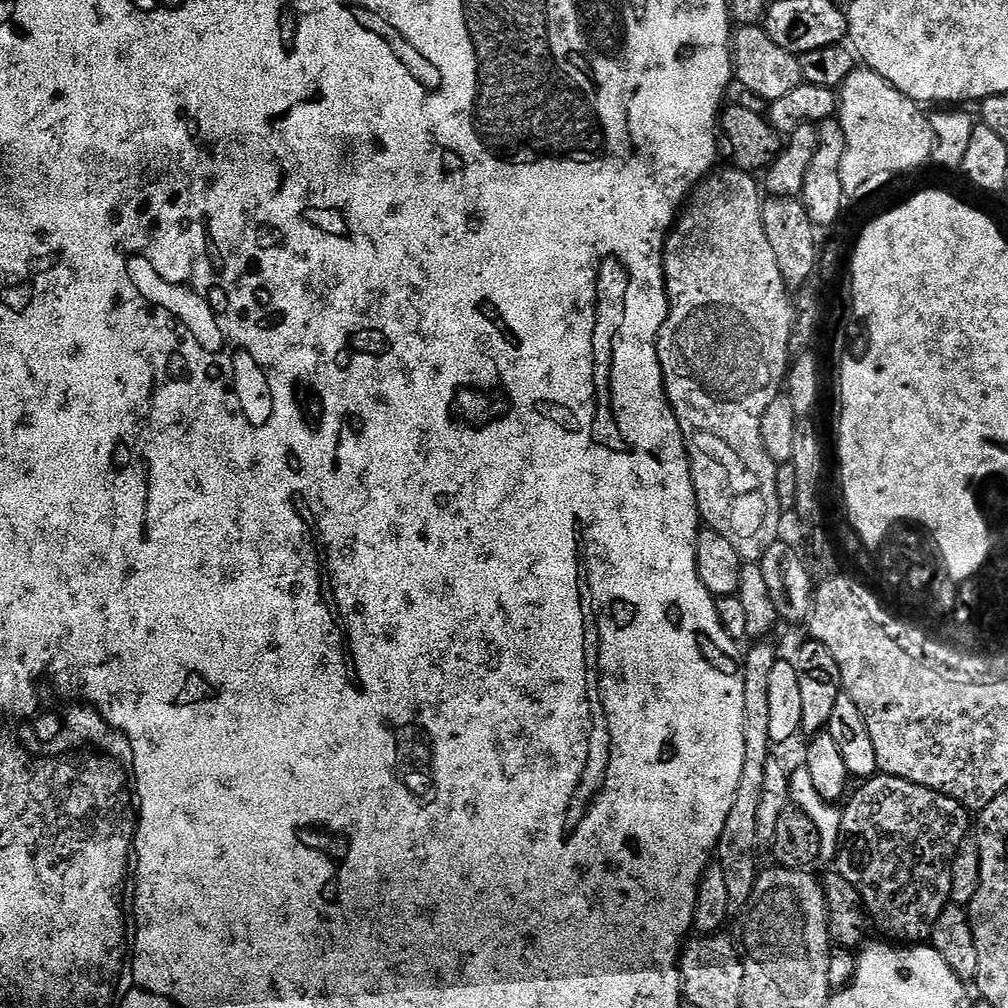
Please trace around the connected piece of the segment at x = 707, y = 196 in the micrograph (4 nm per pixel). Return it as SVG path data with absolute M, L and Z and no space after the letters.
M728 166L725 172L720 171L713 171L711 175L696 185L694 195L687 201L683 211L679 213L674 230L669 232L668 238L664 242L664 281L668 286L668 317L662 326L656 345L658 346L658 362L662 366L664 375L664 389L680 423L684 444L688 447L688 460L700 519L707 527L722 534L722 538L727 538L745 562L758 562L764 557L766 550L770 550L770 546L781 539L782 513L778 500L778 489L775 486L778 465L772 461L770 454L766 454L766 446L762 446L762 414L766 414L770 402L774 402L774 398L781 395L786 384L790 367L788 347L796 322L796 309L793 293L782 278L782 270L778 270L778 258L774 258L770 238L766 238L766 226L762 226L764 200L757 177L753 173L741 172L732 166Z

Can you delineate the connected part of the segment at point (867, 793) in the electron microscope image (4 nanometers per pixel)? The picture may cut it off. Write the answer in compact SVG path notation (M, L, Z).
M877 774L863 781L859 787L860 789L857 790L856 794L854 792L847 801L847 804L849 803L848 806L846 807L845 805L842 810L840 817L840 846L834 861L835 867L842 874L842 878L846 878L846 882L850 882L850 886L854 886L854 890L858 890L858 894L862 894L862 902L868 910L871 923L875 927L877 924L880 927L881 934L884 935L881 937L887 938L892 942L903 942L908 946L931 941L934 922L938 922L938 914L942 914L942 910L948 907L950 903L951 874L948 869L952 865L956 852L970 836L968 834L969 809L958 803L954 798L944 796L941 792L935 792L926 786L918 786L914 782L906 782L902 778L894 778L893 776Z

